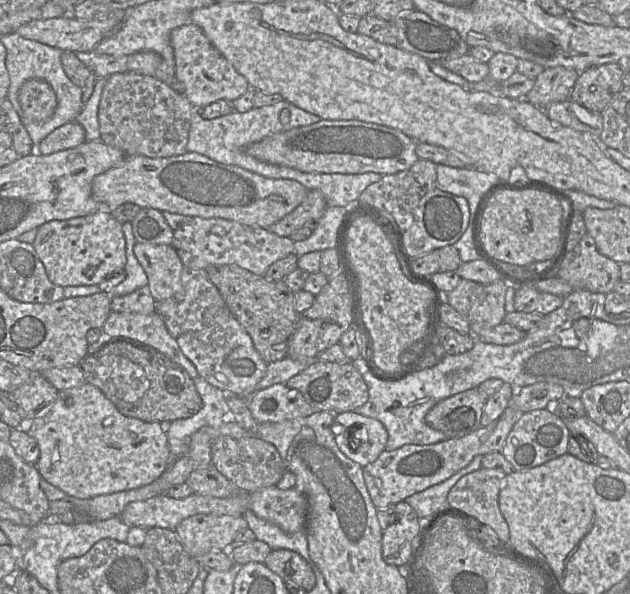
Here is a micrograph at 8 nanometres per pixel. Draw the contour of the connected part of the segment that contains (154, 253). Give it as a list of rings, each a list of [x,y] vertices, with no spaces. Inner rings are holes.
[[[137,242],[133,252],[147,275],[150,293],[156,302],[171,298],[182,290],[184,265],[172,245]]]

